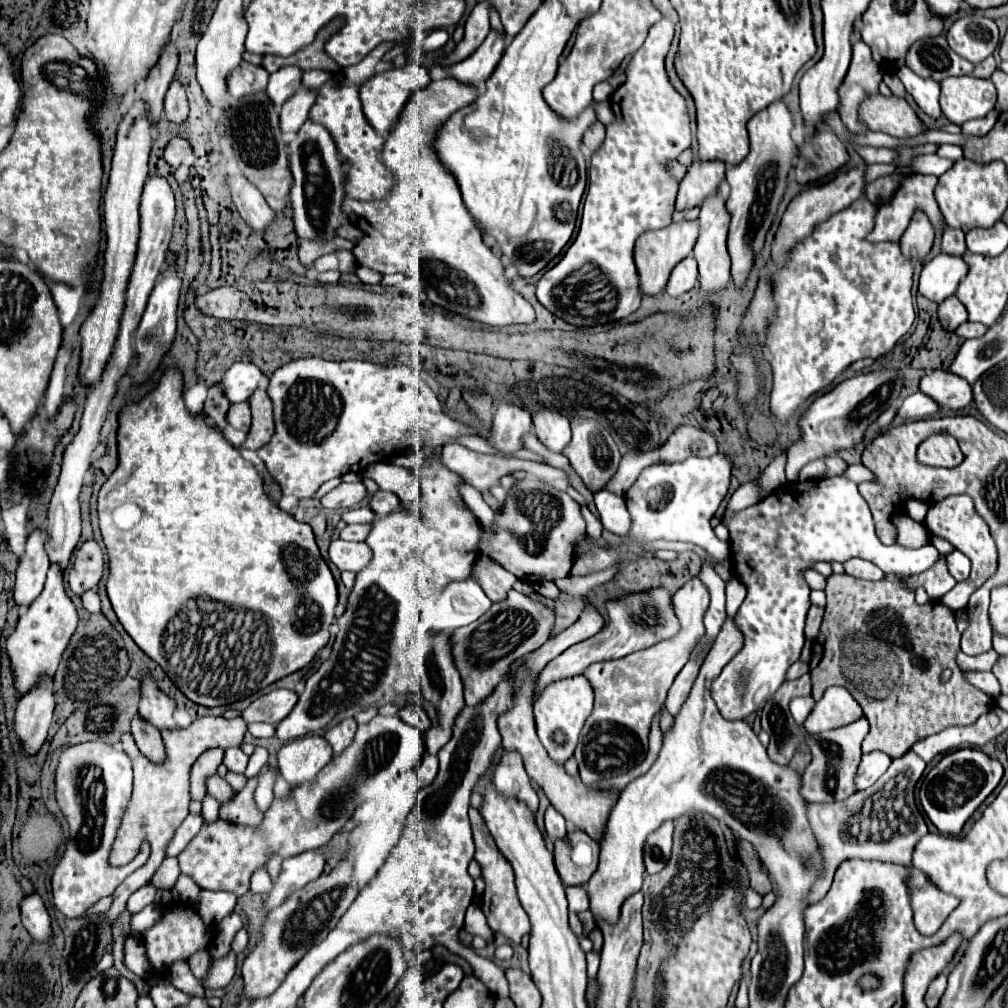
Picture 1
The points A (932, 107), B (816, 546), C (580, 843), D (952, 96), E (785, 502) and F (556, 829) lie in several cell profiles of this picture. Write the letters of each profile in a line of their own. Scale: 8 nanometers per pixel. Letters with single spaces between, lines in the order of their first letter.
A
B E
C
D
F

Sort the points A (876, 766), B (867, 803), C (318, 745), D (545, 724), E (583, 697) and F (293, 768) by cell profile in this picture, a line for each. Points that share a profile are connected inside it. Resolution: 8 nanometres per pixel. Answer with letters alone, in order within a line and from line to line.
A
B
C F
D E

